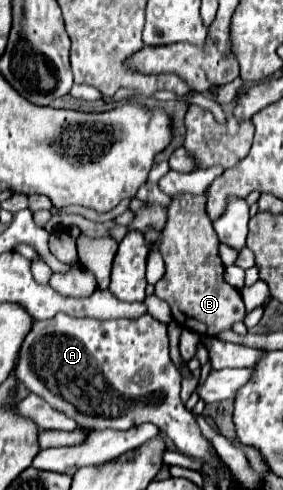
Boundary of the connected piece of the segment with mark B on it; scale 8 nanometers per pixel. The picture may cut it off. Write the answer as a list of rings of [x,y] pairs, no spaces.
[[[205,194],[173,196],[167,208],[167,224],[159,252],[165,260],[165,274],[155,284],[155,294],[171,306],[173,318],[193,332],[217,336],[231,330],[235,322],[243,322],[247,312],[241,292],[223,280],[225,266],[219,258],[219,240],[205,212]]]

